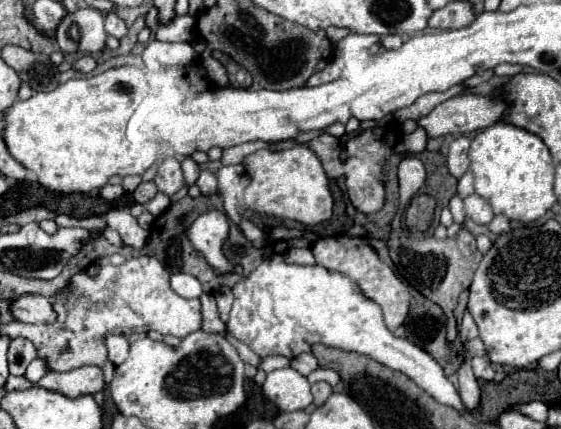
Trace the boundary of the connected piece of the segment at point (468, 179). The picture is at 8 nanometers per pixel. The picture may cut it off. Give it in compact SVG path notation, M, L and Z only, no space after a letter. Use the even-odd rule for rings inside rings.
M467 171L461 179L459 179L459 183L457 183L457 195L461 197L461 199L465 199L467 195L471 195L473 193L473 175L471 175L471 171Z

